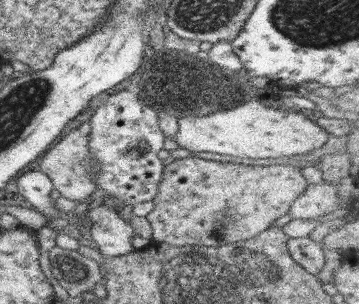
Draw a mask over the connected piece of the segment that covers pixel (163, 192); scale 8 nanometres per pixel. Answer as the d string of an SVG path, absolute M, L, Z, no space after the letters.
M194 155L186 159L169 160L164 165L158 191L154 199L151 199L154 207L145 215L152 230L150 239L152 244L175 245L179 251L200 246L209 249L225 248L236 242L244 242L268 230L270 223L287 213L289 205L306 186L301 169L295 169L290 162L264 167L232 161L206 161Z

